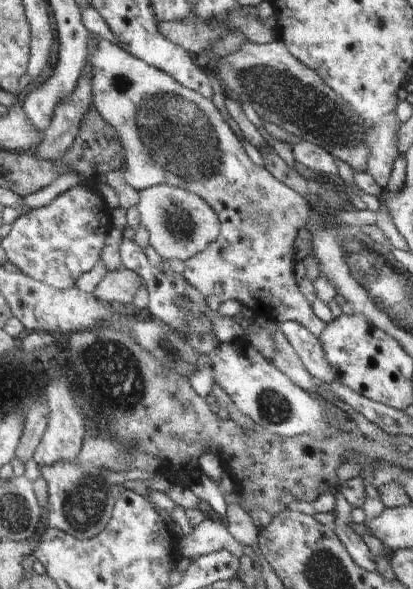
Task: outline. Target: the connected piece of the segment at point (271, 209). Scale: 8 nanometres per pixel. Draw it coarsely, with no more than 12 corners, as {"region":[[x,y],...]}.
{"region":[[94,35],[93,106],[125,183],[201,198],[181,272],[314,338],[294,281],[307,200],[210,100]]}

